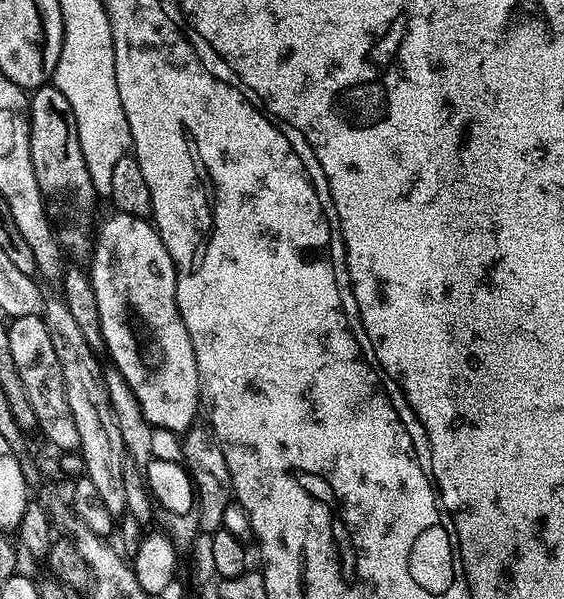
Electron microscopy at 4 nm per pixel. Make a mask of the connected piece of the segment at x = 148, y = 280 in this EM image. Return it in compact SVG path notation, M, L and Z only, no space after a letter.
M112 213L112 216L105 221L104 224L97 226L94 231L94 242L90 252L90 260L92 259L92 269L90 268L90 278L92 280L92 288L94 289L94 297L98 303L98 317L102 325L102 337L104 338L103 350L108 351L111 362L122 373L122 377L126 377L126 381L130 385L130 389L134 393L134 397L138 401L138 405L142 409L142 413L146 417L146 421L150 421L150 425L155 429L163 429L166 431L174 431L183 433L197 422L196 410L201 410L202 400L200 397L200 378L198 377L198 365L194 357L194 345L190 345L190 337L186 333L186 325L184 319L180 315L180 310L176 304L176 268L172 266L172 258L170 253L165 249L164 243L160 240L160 234L156 232L155 226L148 219L139 219L133 215L122 215Z

